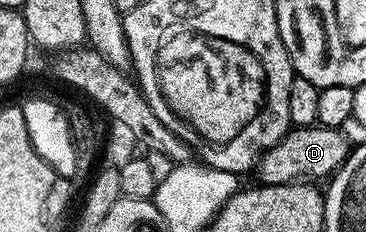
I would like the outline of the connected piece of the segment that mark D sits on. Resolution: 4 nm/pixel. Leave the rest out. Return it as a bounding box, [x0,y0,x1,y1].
[254,126,350,186]

